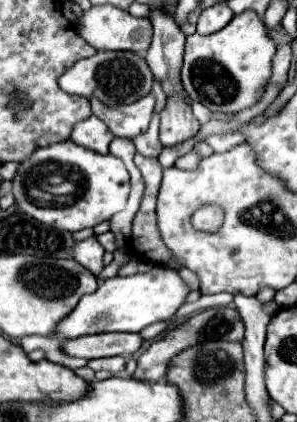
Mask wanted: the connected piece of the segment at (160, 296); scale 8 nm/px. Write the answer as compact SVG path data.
M155 266L147 274L115 276L115 278L103 280L99 284L97 292L83 296L79 300L79 304L73 308L73 312L67 314L57 324L55 336L59 340L73 340L83 334L141 332L145 326L149 326L153 322L169 320L177 312L177 308L185 302L187 294L189 294L187 284L171 268Z

